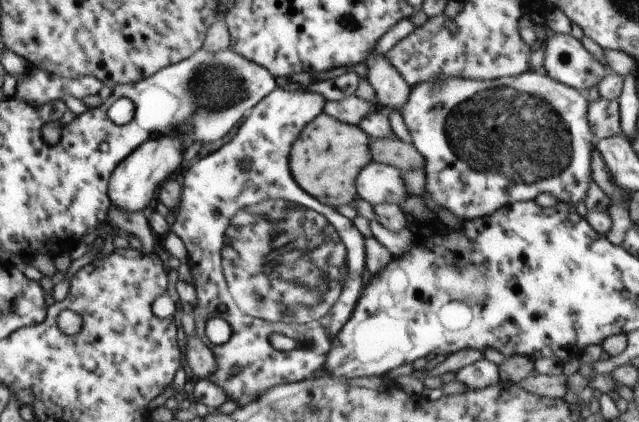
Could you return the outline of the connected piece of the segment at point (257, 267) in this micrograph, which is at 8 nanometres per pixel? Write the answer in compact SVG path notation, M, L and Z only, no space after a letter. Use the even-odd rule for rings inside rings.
M277 87L268 94L255 108L247 115L247 118L239 125L238 132L230 142L226 142L220 150L208 154L204 160L196 162L188 174L184 174L184 185L182 186L182 196L180 196L180 204L178 209L173 211L170 218L171 231L184 242L186 252L188 252L188 265L190 272L194 278L194 284L198 302L194 308L194 319L196 322L196 335L205 343L209 339L206 336L205 326L208 318L224 318L229 322L232 337L228 343L222 345L209 344L211 352L216 358L216 372L212 372L211 380L214 384L218 384L229 400L234 401L237 406L244 406L254 402L258 396L263 396L270 390L280 384L289 384L304 380L313 379L312 374L323 369L326 362L326 354L330 351L333 339L336 338L338 332L342 330L344 324L348 322L356 302L360 299L364 288L364 280L362 279L365 270L365 238L354 226L353 222L348 218L339 214L333 207L328 207L319 202L316 198L310 196L300 190L300 186L294 182L289 166L290 150L292 144L296 140L296 136L300 136L302 128L316 119L316 116L323 114L322 108L326 104L326 100L318 94L318 92L290 92L282 87ZM272 334L282 334L296 341L296 348L288 352L279 352L271 348L270 336Z

